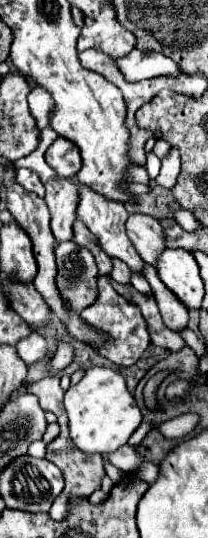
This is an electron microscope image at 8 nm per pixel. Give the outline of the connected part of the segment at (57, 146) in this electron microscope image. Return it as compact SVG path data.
M61 136L51 144L45 154L45 160L61 178L75 178L77 170L81 168L81 156L77 146Z

